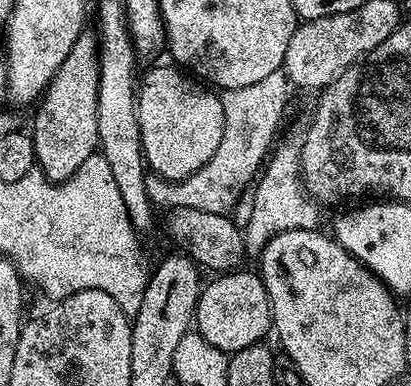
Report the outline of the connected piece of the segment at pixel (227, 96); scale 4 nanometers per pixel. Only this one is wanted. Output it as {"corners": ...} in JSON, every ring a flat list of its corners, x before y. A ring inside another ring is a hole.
{"corners":[[282,70,274,71,254,86,225,89,220,96,223,102,223,140,214,156,184,180,164,180,155,174,145,175,146,194,153,205,165,210,189,208,206,213,231,213,238,200,239,189,257,177,269,155,288,102,288,91,288,76]]}

